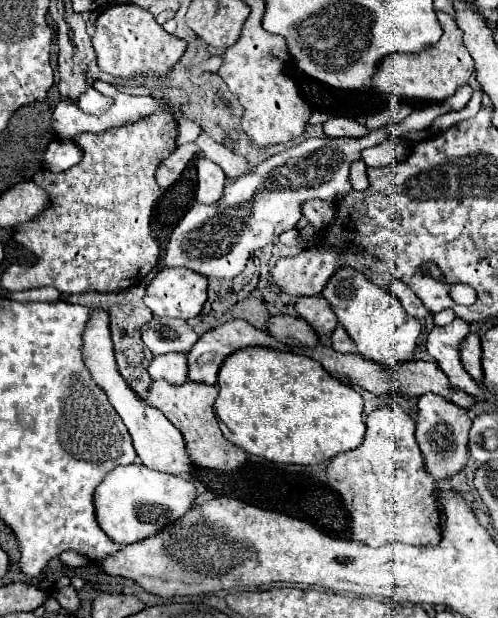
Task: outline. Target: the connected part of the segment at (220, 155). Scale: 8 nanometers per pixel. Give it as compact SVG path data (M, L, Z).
M202 132L202 134L198 136L196 144L202 148L202 154L208 156L210 160L214 160L214 162L224 170L224 174L226 174L228 178L232 178L232 180L254 170L244 156L234 154L230 148L222 146L222 144L218 144L218 142L214 142L206 132Z

